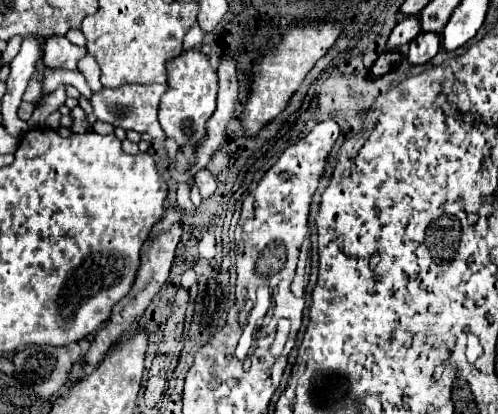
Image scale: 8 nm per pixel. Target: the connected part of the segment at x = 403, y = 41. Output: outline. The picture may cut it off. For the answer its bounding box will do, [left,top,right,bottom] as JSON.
[386,18,420,50]

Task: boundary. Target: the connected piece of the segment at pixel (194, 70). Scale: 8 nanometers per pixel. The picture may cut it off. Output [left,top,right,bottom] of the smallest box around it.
[158,48,218,146]

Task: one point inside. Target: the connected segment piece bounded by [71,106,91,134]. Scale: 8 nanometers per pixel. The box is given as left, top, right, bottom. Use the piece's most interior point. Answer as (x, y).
(81, 125)

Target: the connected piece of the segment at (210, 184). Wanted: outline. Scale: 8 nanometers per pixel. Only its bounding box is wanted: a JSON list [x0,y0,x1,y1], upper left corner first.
[194,170,216,198]

